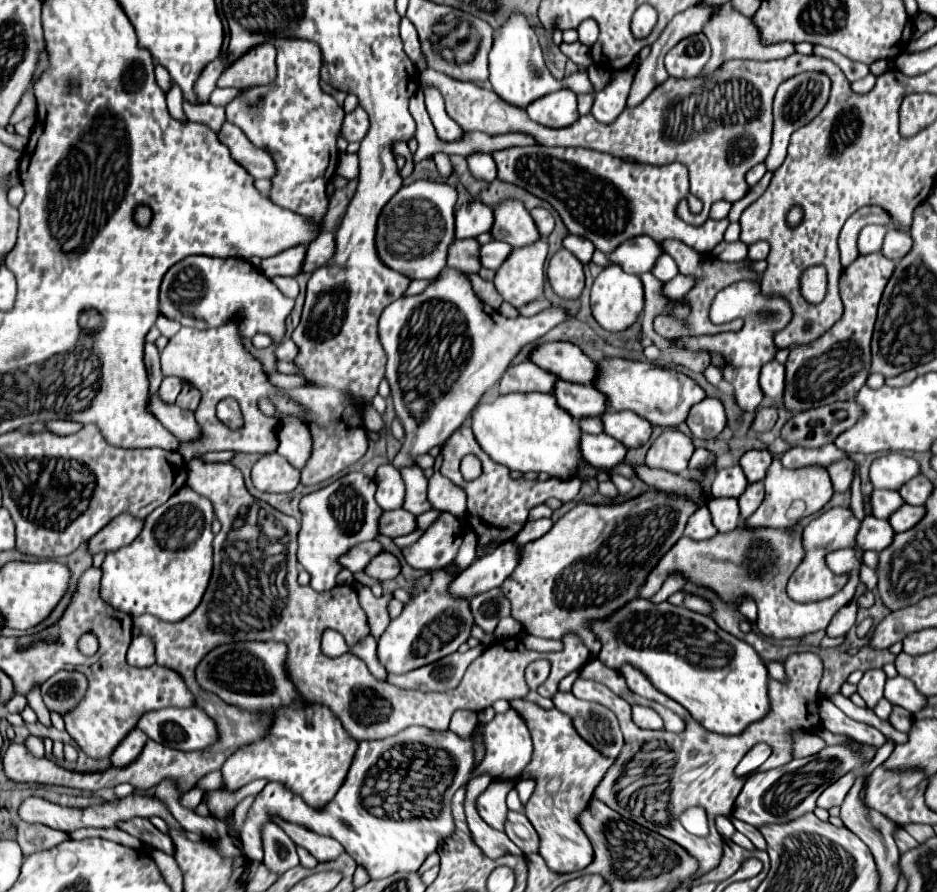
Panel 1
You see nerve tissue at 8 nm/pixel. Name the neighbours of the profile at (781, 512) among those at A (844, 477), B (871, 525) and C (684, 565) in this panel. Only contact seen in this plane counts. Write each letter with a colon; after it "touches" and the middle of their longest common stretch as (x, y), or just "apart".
A: touches (830, 479)
B: apart
C: touches (766, 526)

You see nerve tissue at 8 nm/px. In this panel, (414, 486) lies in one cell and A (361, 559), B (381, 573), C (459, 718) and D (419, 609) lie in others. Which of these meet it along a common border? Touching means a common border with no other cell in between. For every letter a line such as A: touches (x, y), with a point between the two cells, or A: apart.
A: apart
B: apart
C: apart
D: apart

